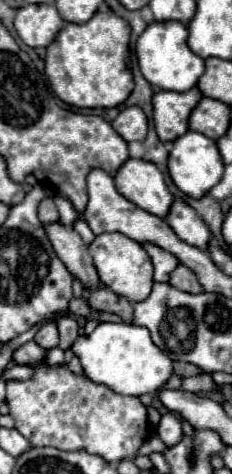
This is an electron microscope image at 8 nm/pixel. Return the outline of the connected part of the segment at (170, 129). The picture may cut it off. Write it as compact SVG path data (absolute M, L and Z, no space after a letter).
M197 87L177 93L177 91L157 91L153 97L153 121L157 135L163 143L175 141L189 131L191 109L201 101L201 91Z

